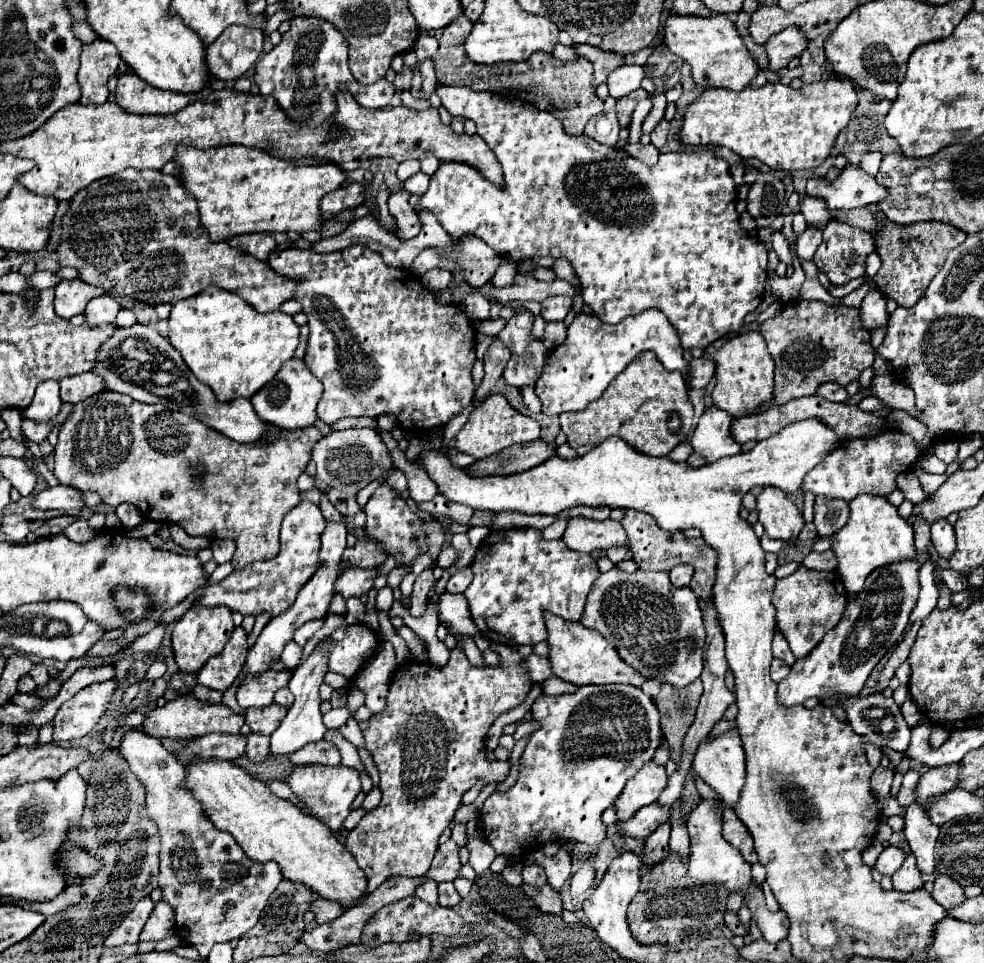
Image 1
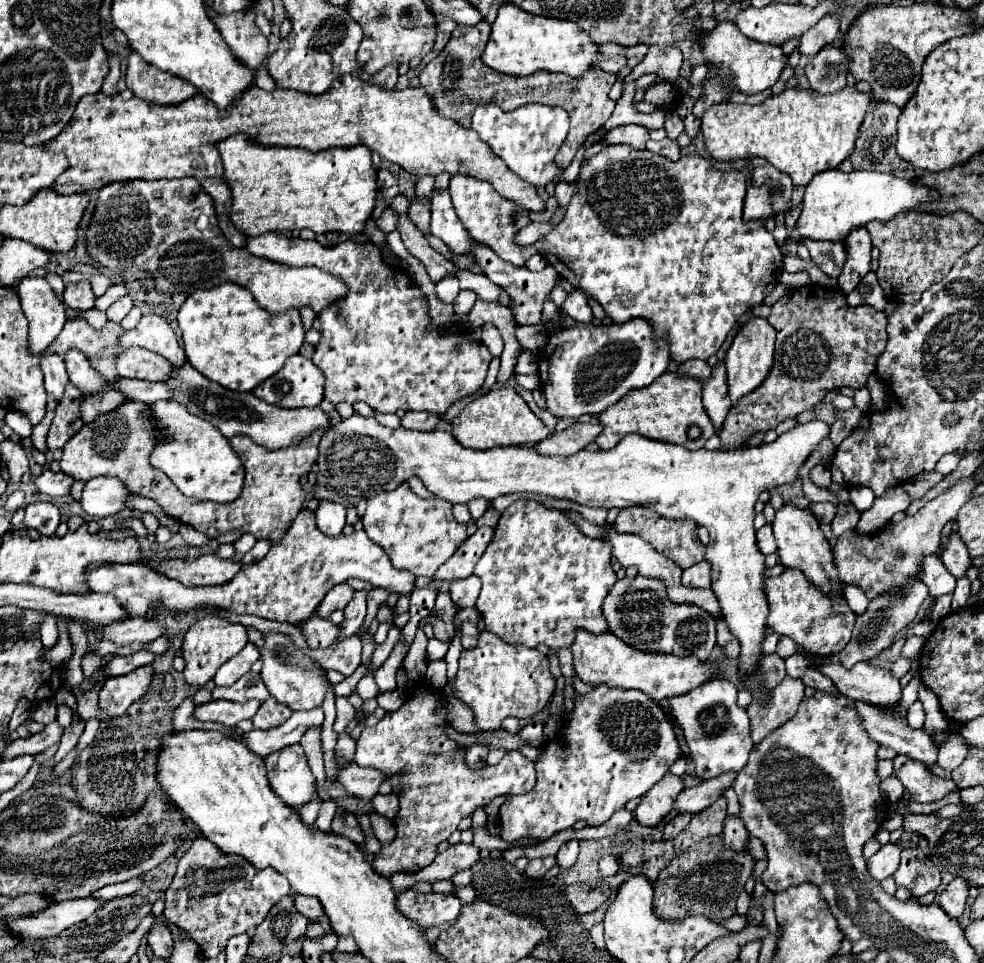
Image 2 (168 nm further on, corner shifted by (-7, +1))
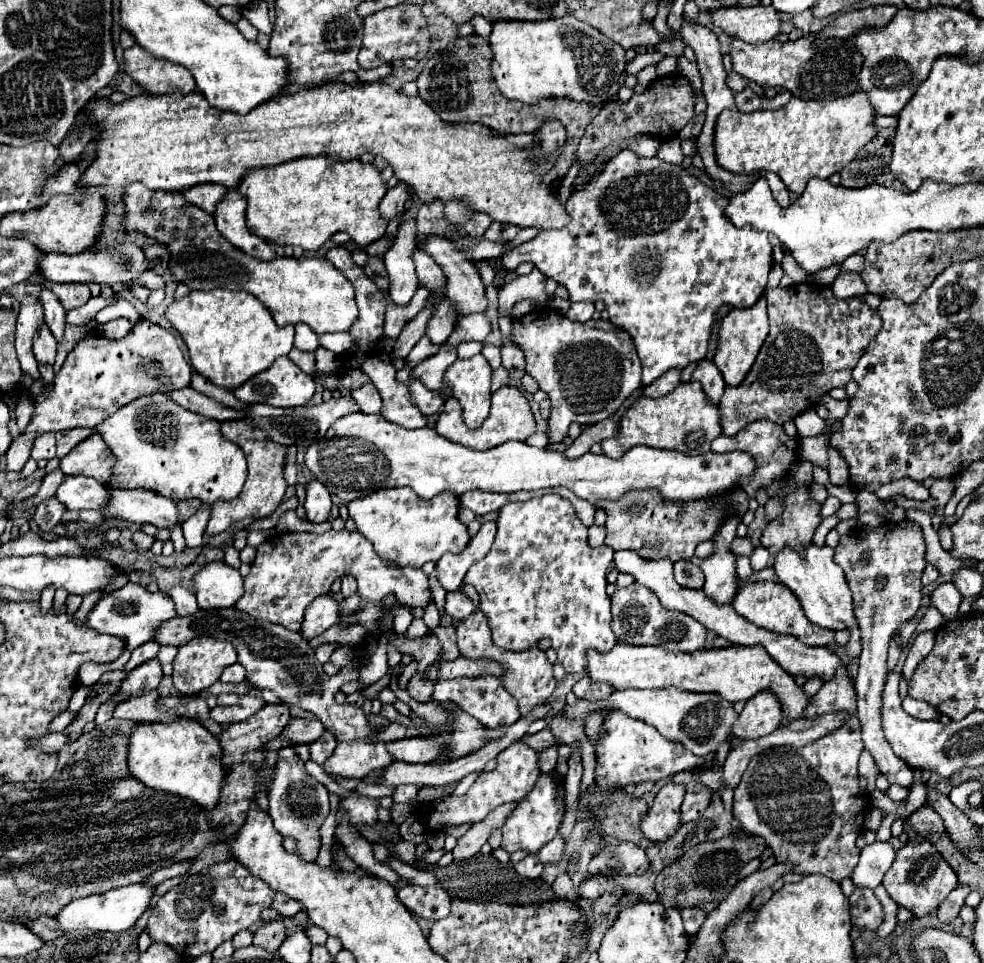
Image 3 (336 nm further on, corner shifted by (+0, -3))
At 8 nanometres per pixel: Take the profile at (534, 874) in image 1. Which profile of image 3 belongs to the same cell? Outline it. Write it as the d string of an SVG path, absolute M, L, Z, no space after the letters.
M531 853L525 859L521 859L519 863L515 863L515 871L527 879L537 879L543 871L543 863L535 853Z

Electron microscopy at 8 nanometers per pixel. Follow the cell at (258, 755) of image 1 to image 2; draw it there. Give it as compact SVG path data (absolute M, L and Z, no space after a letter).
M282 747L264 757L264 763L268 769L270 787L286 805L298 811L314 797L316 779L306 763L302 747Z

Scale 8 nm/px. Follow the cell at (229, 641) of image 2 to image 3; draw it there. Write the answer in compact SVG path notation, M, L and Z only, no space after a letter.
M199 637L199 639L191 639L189 643L179 647L179 653L173 661L173 685L181 695L199 695L201 691L205 691L207 687L211 687L215 681L219 681L221 673L225 667L233 665L237 661L235 649L231 647L231 643L227 641L219 641L219 639L211 639L211 637Z

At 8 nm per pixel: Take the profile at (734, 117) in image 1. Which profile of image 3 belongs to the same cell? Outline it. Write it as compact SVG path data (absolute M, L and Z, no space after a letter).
M865 91L835 101L803 101L791 97L791 101L777 111L741 113L727 109L719 115L715 127L717 163L739 175L761 169L773 171L789 191L801 195L811 177L829 179L847 167L869 139L875 139L875 115Z

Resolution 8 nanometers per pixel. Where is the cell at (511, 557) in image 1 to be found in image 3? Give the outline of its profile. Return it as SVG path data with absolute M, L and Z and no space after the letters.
M545 495L525 503L507 503L499 511L499 531L487 557L475 561L463 583L469 583L479 593L479 609L487 615L493 633L493 643L501 649L523 651L539 639L551 639L559 663L567 673L581 673L585 669L587 651L611 651L617 645L611 631L611 603L605 593L607 569L613 561L613 549L601 545L597 549L587 543L587 527L575 515L575 509L561 495Z

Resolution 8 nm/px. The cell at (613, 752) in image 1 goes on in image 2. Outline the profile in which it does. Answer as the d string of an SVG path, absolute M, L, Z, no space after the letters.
M606 685L594 687L592 695L574 691L574 709L568 713L568 719L562 725L562 733L546 741L540 747L538 761L534 761L538 773L534 791L508 797L500 807L500 837L508 843L516 843L522 837L546 841L554 833L574 827L574 823L580 819L590 827L602 825L630 799L644 795L680 755L682 751L678 747L672 721L668 719L660 703L652 701L646 693Z

